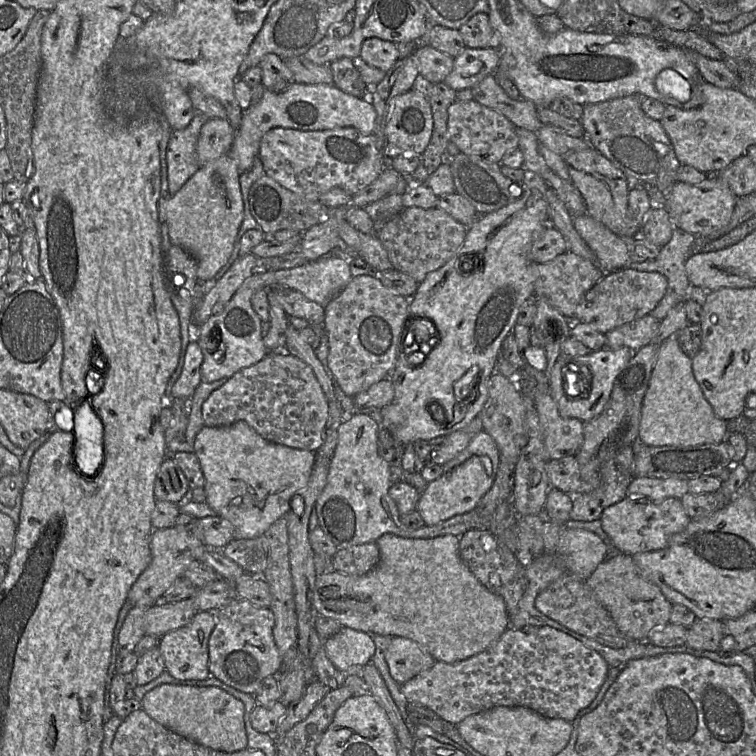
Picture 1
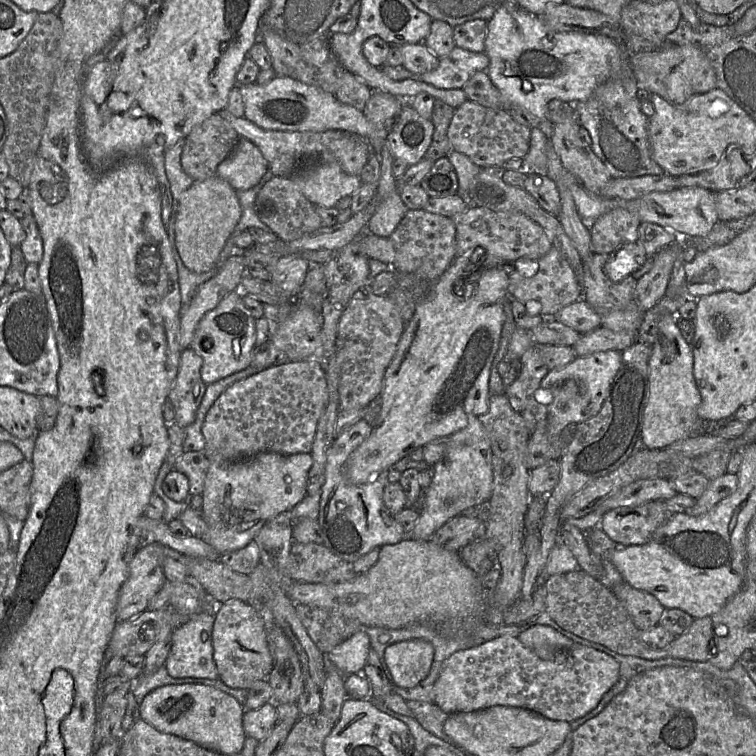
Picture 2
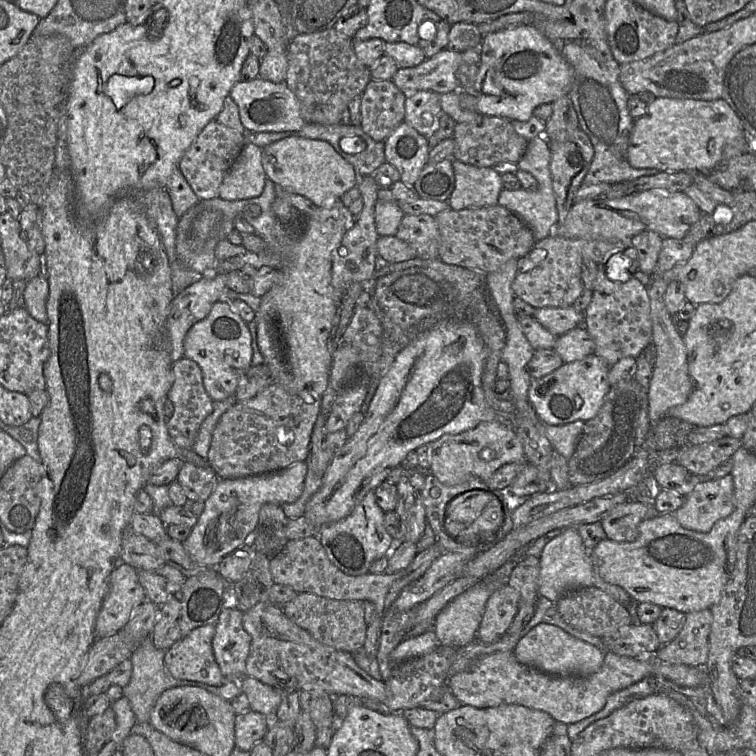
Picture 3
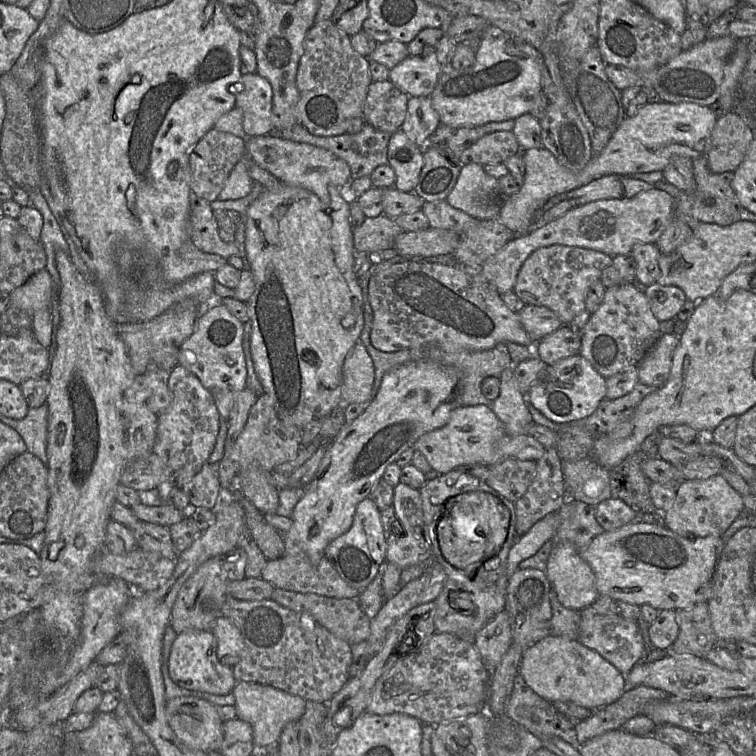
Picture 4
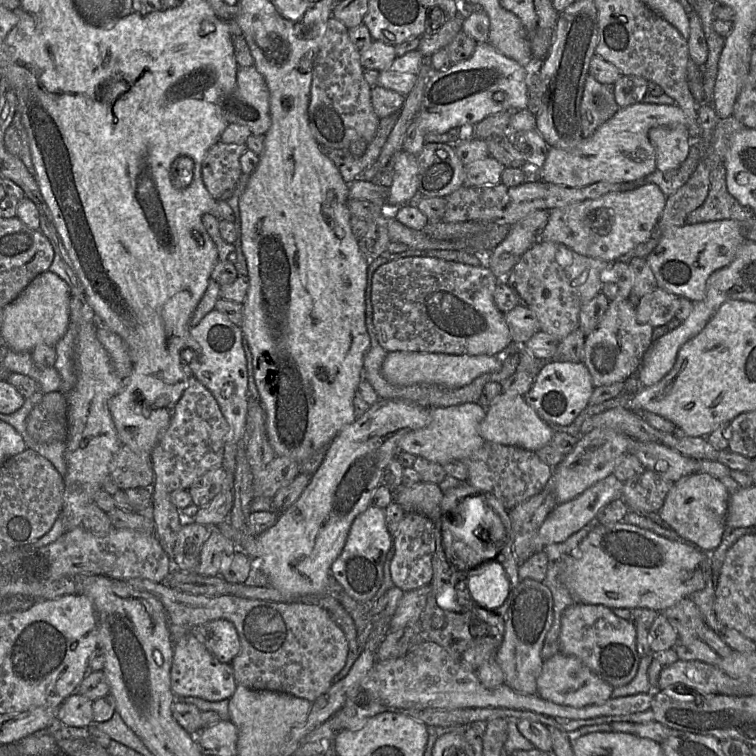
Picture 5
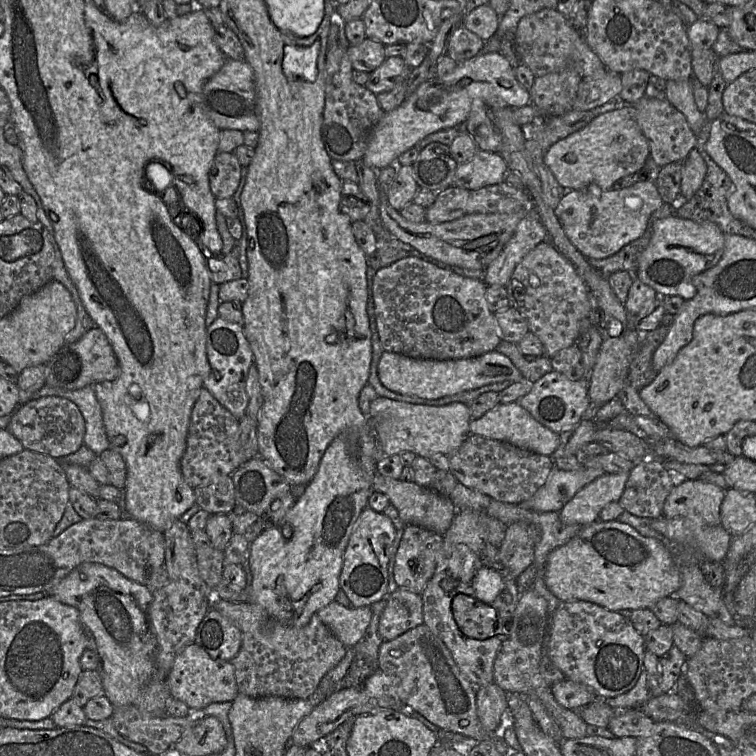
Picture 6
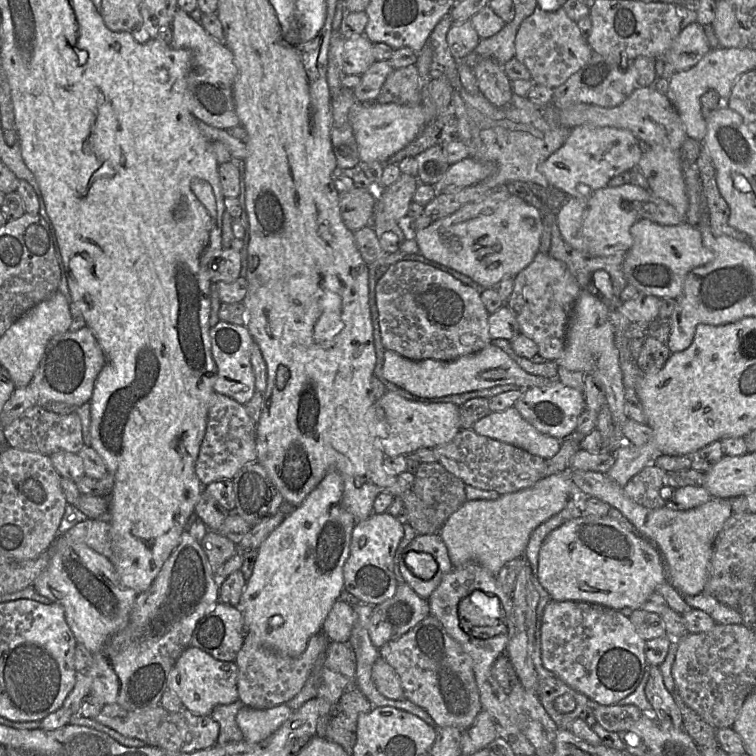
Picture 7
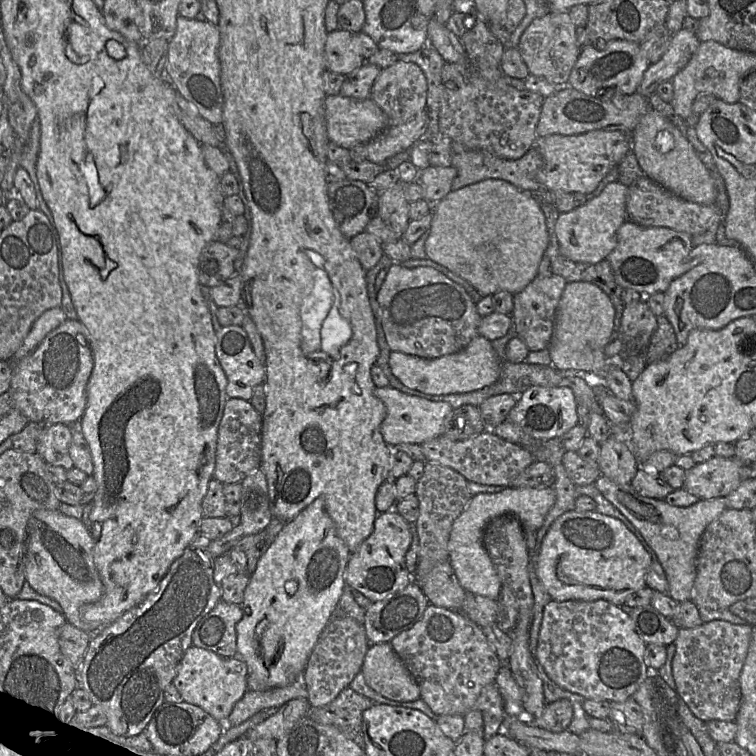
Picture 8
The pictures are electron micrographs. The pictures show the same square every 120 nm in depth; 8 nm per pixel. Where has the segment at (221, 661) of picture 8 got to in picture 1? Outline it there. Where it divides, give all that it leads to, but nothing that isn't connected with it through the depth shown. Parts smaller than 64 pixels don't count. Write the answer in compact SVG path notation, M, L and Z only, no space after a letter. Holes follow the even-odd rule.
M198 611L188 624L163 635L157 646L163 656L165 670L178 680L204 680L211 676L208 643L215 625L215 612Z

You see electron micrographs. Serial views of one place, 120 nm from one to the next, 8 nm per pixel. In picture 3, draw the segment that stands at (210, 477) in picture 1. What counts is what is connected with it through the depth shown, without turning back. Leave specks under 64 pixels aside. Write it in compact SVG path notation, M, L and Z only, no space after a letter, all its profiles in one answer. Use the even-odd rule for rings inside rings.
M299 461L275 472L242 478L220 478L204 502L204 511L196 525L183 542L184 548L197 563L217 567L225 556L249 542L259 524L259 512L264 504L293 503L301 496L307 472L306 461Z

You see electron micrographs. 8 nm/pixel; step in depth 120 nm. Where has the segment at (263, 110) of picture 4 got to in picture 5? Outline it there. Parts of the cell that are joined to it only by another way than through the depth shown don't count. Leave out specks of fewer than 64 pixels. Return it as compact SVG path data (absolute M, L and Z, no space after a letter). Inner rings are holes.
M255 65L238 68L236 87L223 100L223 114L229 123L245 125L254 135L265 135L271 127L270 91Z

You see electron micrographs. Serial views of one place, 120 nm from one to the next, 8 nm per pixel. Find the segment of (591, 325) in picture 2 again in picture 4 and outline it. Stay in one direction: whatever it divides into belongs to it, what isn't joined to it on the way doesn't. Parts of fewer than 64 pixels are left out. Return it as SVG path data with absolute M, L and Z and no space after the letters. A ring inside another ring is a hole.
M525 305L518 314L523 328L534 343L563 326L557 314L545 306Z

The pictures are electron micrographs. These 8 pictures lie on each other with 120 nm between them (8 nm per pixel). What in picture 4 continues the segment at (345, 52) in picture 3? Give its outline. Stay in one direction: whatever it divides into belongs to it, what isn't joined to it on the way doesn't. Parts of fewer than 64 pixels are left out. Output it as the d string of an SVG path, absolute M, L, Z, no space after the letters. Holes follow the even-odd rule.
M331 19L315 23L307 32L296 80L300 93L297 119L311 134L338 136L346 133L351 119L363 118L363 106L372 82L370 61L352 48L350 37Z

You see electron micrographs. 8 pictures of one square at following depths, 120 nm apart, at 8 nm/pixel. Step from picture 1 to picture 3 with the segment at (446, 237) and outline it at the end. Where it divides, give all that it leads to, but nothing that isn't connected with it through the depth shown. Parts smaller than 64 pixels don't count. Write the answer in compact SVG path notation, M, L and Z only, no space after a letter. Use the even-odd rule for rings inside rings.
M404 215L395 236L413 246L417 258L439 258L440 233L434 216Z

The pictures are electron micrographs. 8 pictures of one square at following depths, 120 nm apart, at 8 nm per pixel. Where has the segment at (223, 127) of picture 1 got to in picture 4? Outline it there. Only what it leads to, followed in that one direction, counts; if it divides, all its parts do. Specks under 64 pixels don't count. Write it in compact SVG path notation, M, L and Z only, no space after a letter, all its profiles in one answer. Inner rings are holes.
M215 127L198 141L190 154L191 189L199 197L212 202L218 199L226 180L236 164L246 155L246 139L217 130Z

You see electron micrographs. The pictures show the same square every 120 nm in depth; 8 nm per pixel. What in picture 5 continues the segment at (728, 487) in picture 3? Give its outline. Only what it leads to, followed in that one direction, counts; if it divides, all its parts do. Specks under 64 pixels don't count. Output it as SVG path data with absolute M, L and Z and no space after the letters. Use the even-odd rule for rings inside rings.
M695 472L672 483L664 504L658 511L658 519L675 531L683 540L705 553L714 551L726 532L726 519L730 493L723 483L707 474Z

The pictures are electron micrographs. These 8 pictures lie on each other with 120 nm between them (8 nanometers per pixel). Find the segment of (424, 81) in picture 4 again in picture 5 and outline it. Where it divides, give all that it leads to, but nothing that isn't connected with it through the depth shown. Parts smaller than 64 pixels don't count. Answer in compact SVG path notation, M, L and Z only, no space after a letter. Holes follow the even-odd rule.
M418 50L396 57L388 69L379 72L377 85L407 96L417 81L425 59Z

